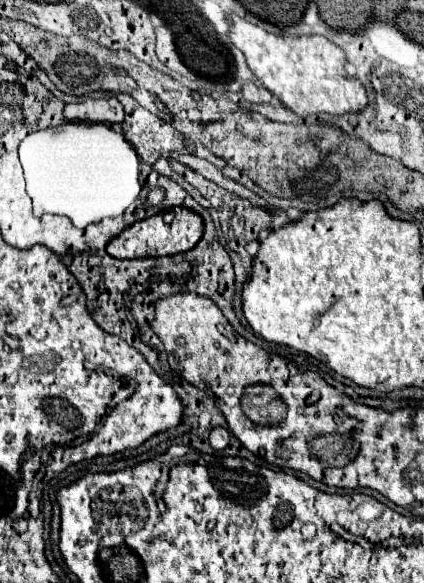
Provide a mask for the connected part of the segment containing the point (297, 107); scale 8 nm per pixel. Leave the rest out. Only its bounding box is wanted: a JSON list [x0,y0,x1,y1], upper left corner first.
[231,17,367,117]

